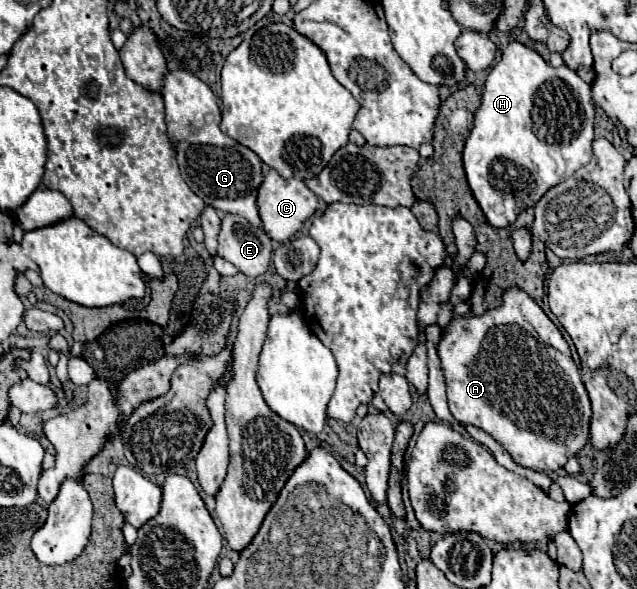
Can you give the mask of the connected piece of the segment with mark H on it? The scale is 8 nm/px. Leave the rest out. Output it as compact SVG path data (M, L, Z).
M510 41L484 83L482 103L476 109L472 129L464 145L464 171L468 185L490 225L508 227L516 221L522 209L534 205L550 187L566 181L590 161L594 109L592 87L584 83L576 71L566 65L556 69L544 61L536 49L520 41Z

